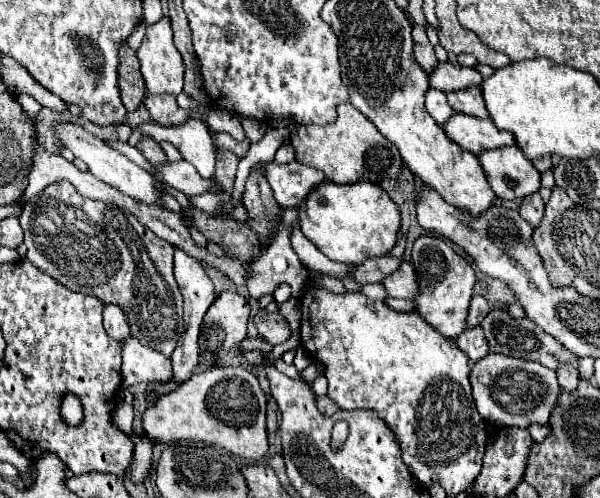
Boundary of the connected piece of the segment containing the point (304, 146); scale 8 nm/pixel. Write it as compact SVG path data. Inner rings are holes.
M349 102L337 106L337 120L331 124L295 126L291 134L291 146L297 162L323 170L325 178L335 184L351 184L361 180L379 184L385 178L397 178L399 166L403 164L395 144L379 134L379 130Z

